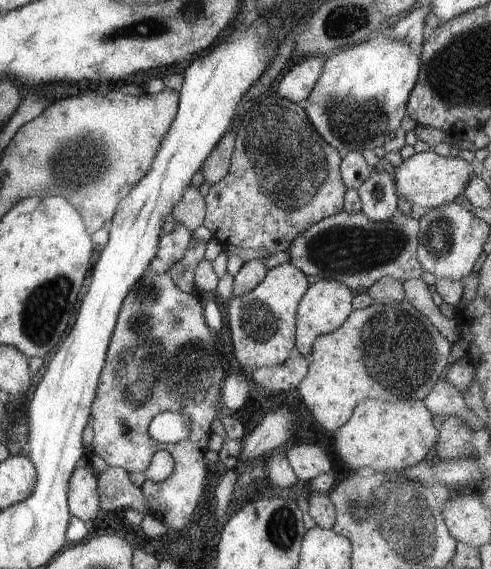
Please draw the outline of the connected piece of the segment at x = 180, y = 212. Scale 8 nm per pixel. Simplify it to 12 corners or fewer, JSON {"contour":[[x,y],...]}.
{"contour":[[189,184],[170,216],[194,232],[203,225],[205,198]]}

